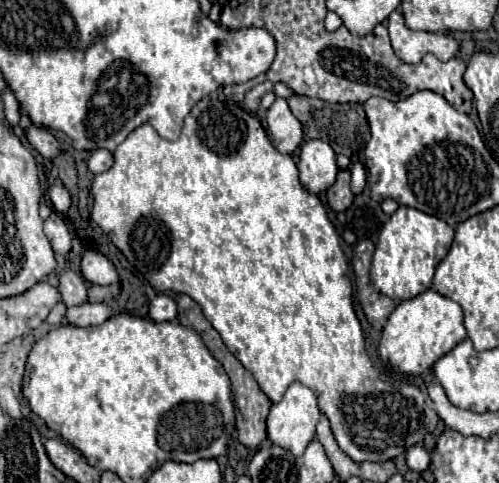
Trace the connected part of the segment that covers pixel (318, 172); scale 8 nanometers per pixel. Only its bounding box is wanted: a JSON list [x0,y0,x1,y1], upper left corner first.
[299,140,337,194]

